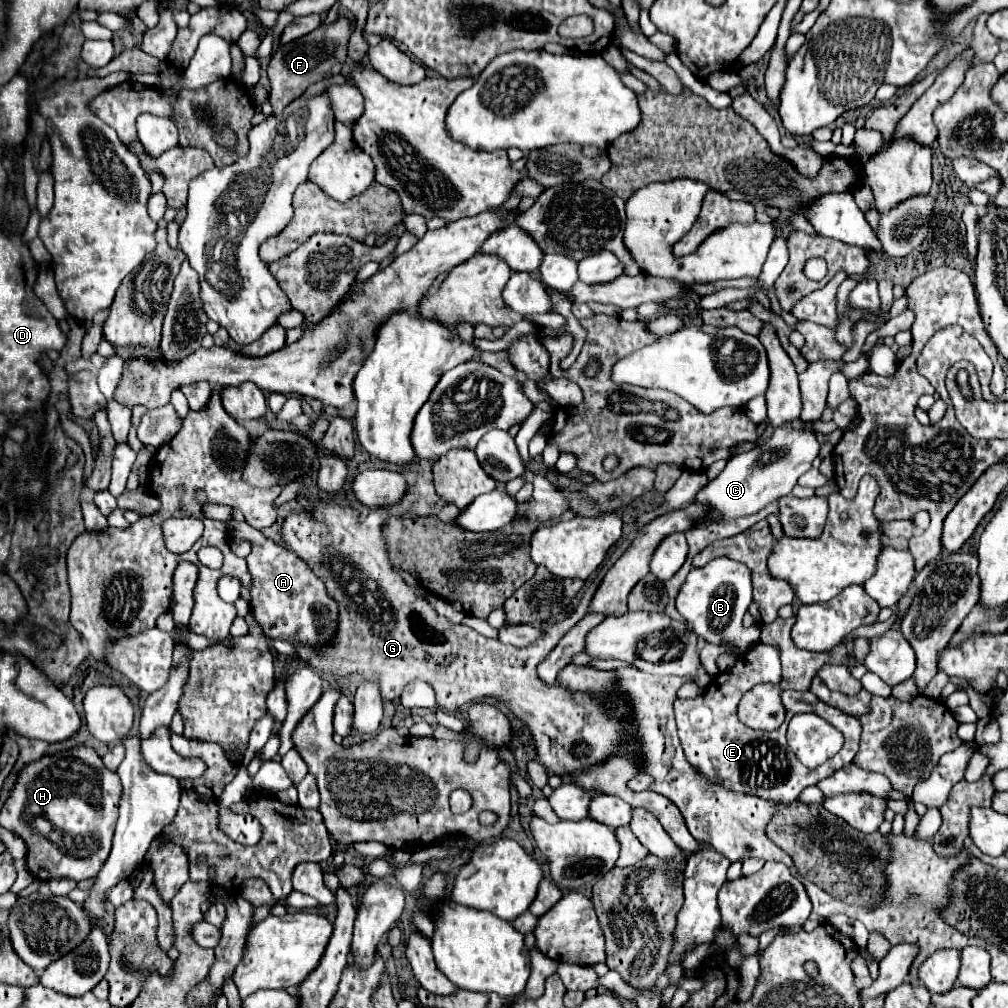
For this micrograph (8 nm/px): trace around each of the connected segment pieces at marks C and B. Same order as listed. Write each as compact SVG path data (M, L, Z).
M790 423L780 425L774 429L768 443L762 443L752 451L732 457L726 469L698 493L696 501L708 503L712 515L720 515L720 519L738 519L744 515L752 515L768 503L776 503L780 497L788 495L798 477L812 467L818 451L820 441L816 439L814 431L800 431L794 429Z
M716 557L712 563L704 565L702 569L692 569L686 577L686 583L680 587L676 597L676 609L680 615L692 625L692 631L710 641L720 643L726 641L740 649L740 653L748 651L760 639L760 629L742 627L742 617L752 603L752 575L746 565L732 561L728 557Z

